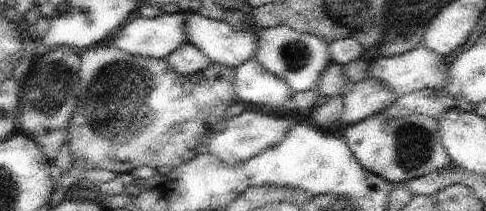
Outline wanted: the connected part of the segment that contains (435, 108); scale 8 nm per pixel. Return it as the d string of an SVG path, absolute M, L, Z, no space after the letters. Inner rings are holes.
M423 88L399 96L393 105L382 111L382 114L392 120L411 114L423 114L437 120L445 112L457 108L456 101L447 90Z

